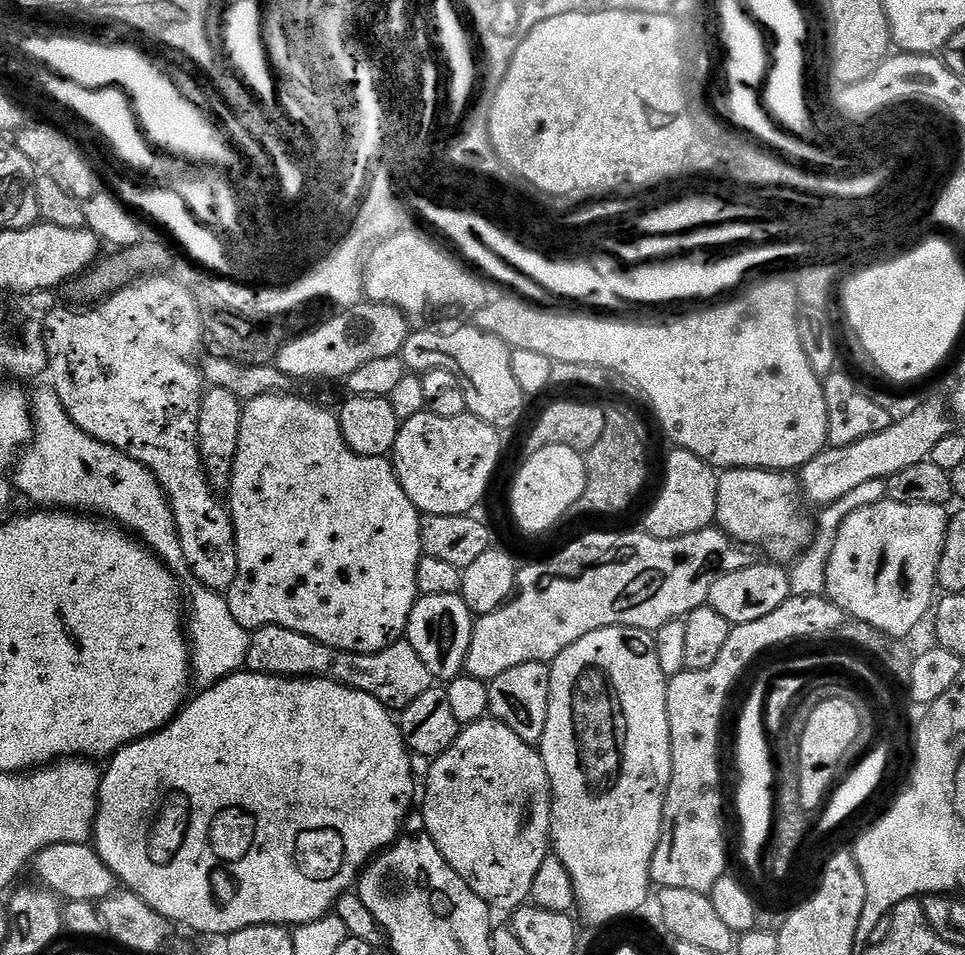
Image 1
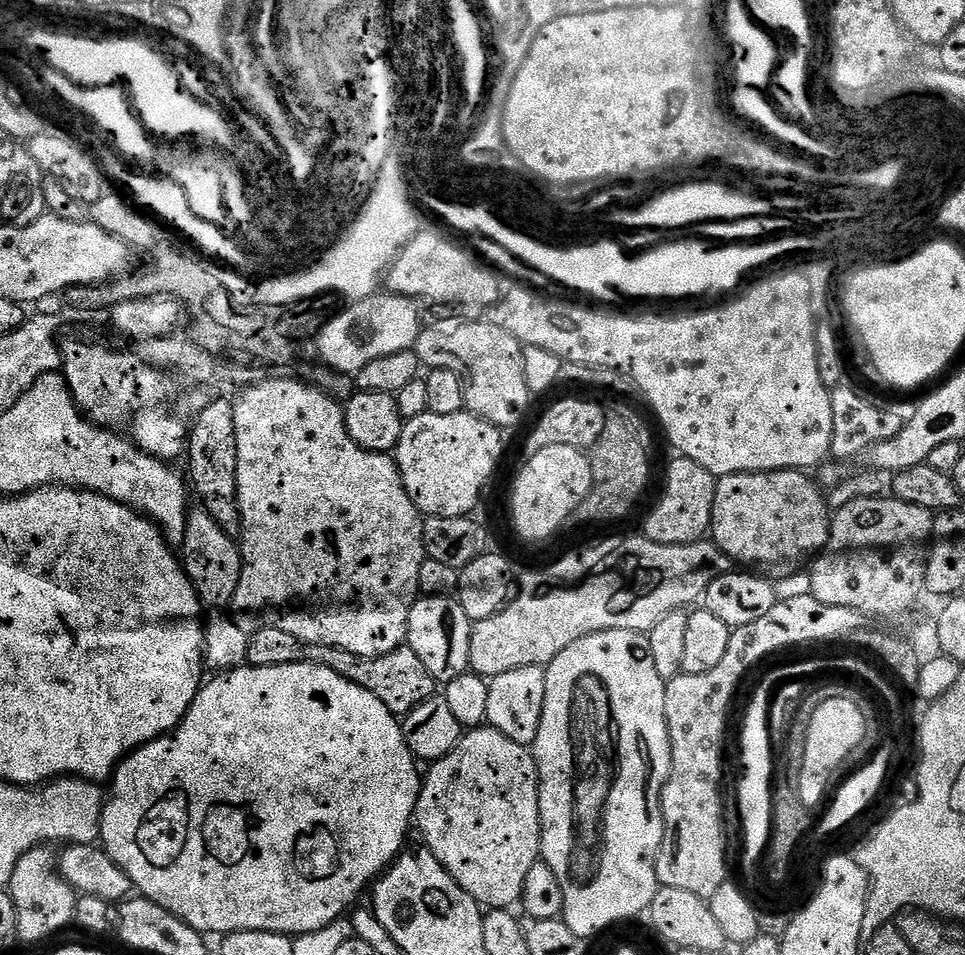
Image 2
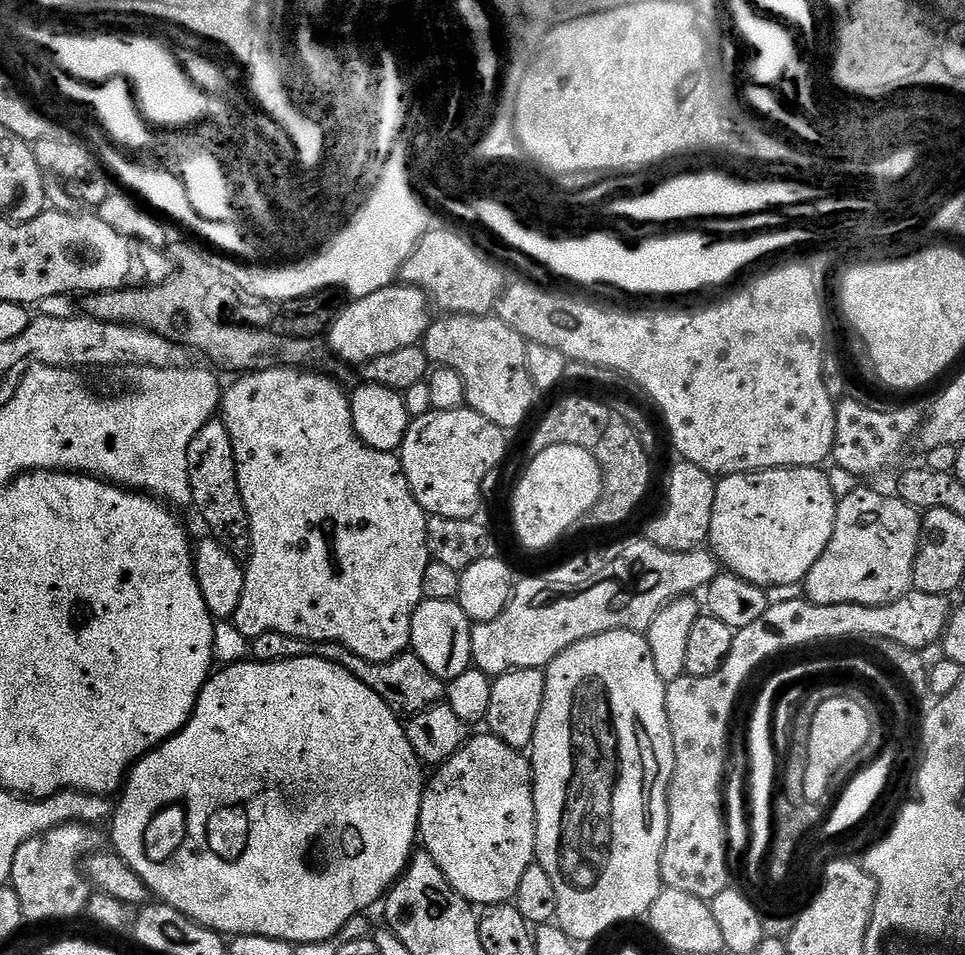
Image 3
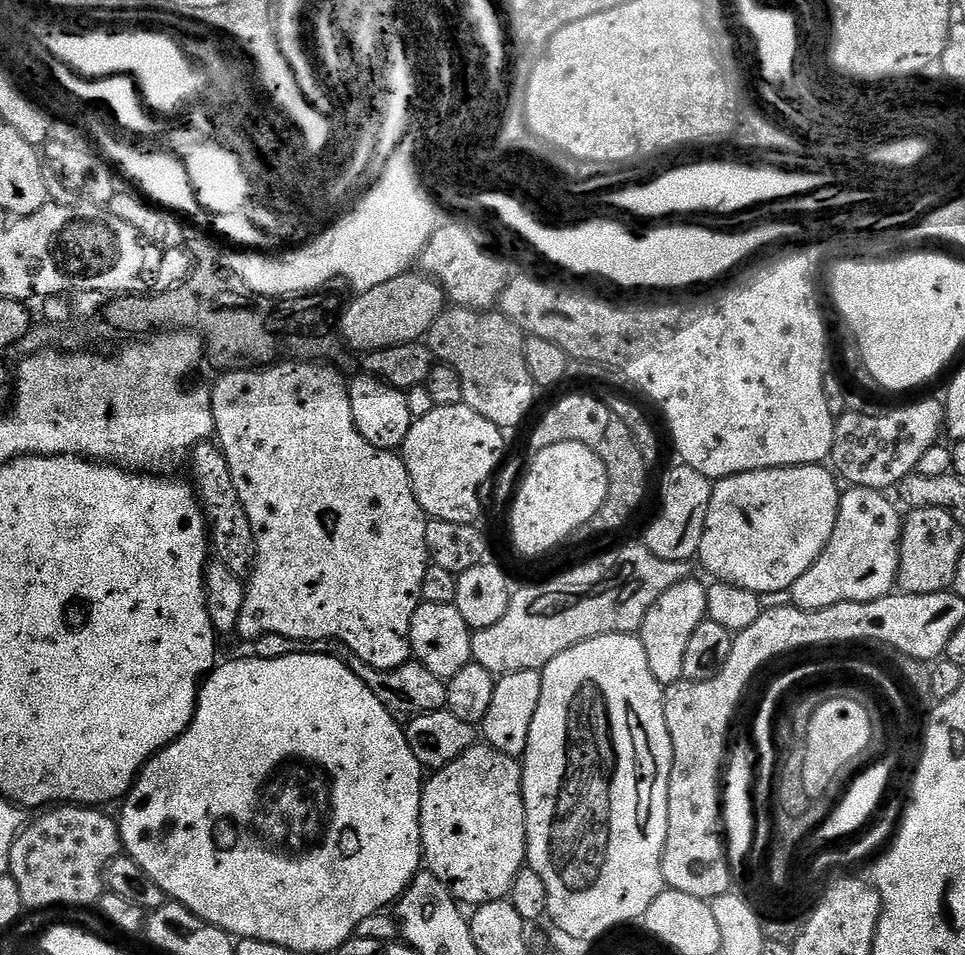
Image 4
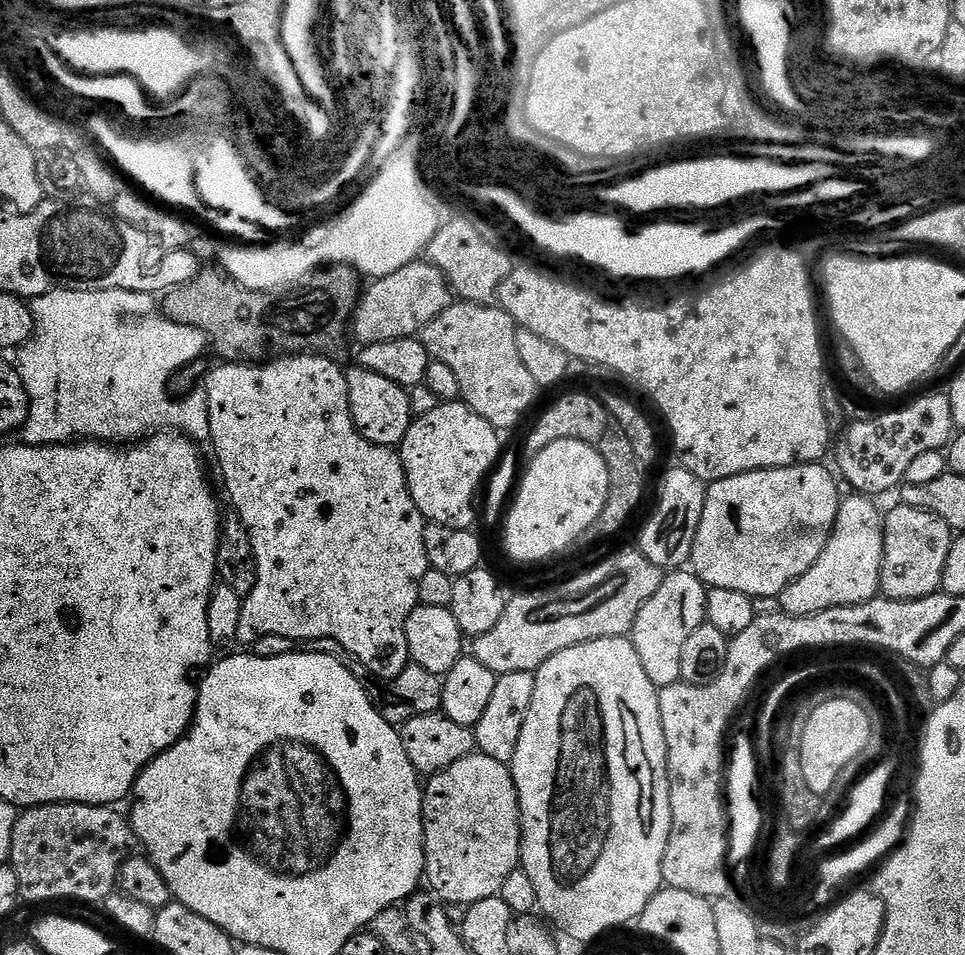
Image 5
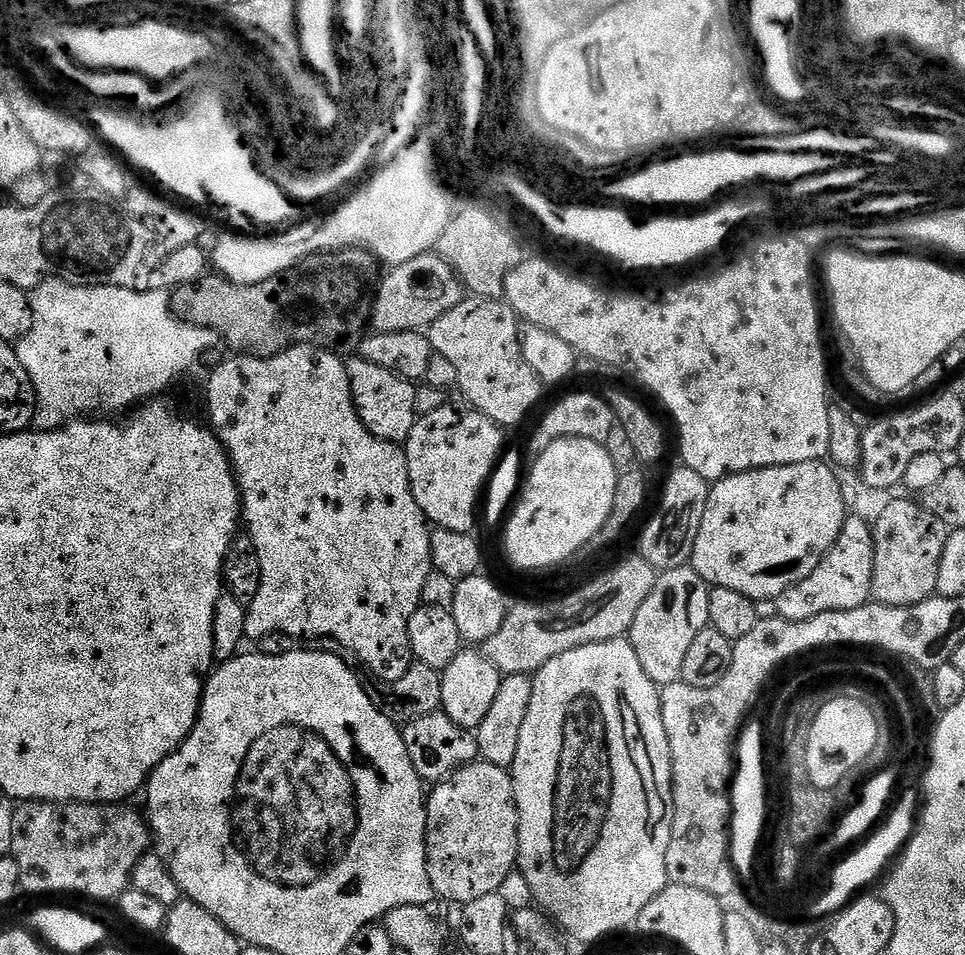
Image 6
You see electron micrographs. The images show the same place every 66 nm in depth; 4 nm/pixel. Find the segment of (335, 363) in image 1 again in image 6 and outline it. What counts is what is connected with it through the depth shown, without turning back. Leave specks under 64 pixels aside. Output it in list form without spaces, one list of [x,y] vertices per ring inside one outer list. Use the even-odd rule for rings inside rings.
[[[436,254],[410,258],[410,262],[394,269],[381,279],[372,301],[370,324],[377,332],[427,330],[446,310],[458,306],[462,285],[456,271]]]

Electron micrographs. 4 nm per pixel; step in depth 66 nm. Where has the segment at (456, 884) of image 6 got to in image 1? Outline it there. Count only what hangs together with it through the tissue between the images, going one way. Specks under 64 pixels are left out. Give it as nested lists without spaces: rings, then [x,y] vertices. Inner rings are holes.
[[[485,718],[476,724],[467,725],[455,742],[441,756],[435,757],[431,764],[432,769],[428,772],[428,785],[425,788],[423,785],[422,788],[422,796],[424,792],[422,819],[424,831],[432,839],[434,846],[438,846],[442,858],[446,858],[446,862],[450,862],[450,866],[464,879],[466,886],[470,886],[470,890],[474,890],[474,894],[478,894],[478,898],[485,900],[489,908],[493,910],[501,908],[505,914],[511,914],[517,908],[527,905],[532,894],[534,878],[538,875],[538,870],[542,867],[544,859],[549,856],[552,843],[552,787],[539,751],[533,745],[522,742],[522,738],[518,738],[518,734],[514,734],[514,730],[510,730],[510,726],[506,726],[501,720]]]

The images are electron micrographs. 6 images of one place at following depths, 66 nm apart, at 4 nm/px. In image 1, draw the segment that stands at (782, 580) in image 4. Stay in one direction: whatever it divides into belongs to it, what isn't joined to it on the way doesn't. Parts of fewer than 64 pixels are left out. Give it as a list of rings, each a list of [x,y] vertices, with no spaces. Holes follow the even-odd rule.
[[[730,468],[721,471],[719,477],[715,523],[735,543],[753,549],[764,547],[772,558],[796,558],[808,547],[814,524],[804,513],[802,485],[795,475],[766,468]]]

